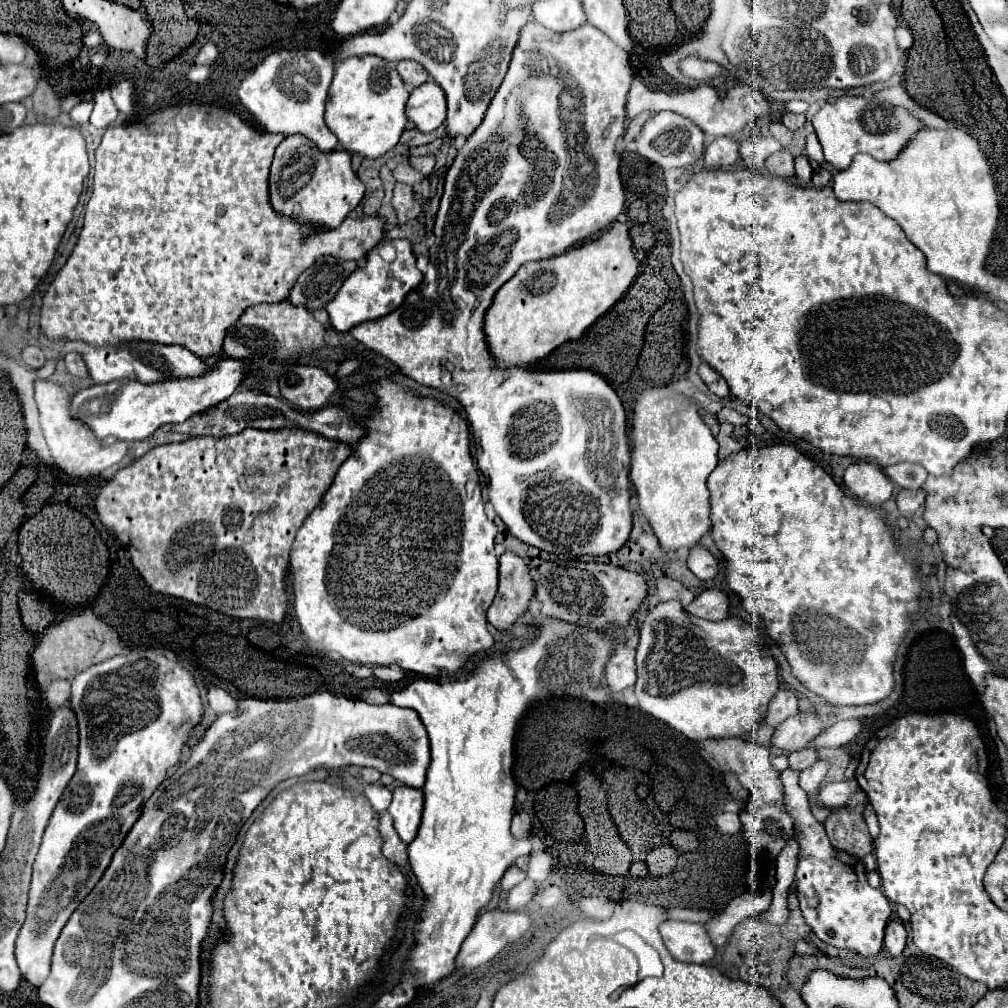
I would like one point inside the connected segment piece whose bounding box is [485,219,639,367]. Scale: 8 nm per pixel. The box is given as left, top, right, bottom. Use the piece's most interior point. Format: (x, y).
(546, 303)

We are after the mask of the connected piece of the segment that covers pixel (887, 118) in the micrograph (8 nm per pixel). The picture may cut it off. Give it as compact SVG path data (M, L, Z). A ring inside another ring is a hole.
M839 97L835 103L827 103L813 117L815 135L823 147L823 155L829 165L847 169L857 153L867 153L879 161L893 161L907 147L913 133L925 127L909 107L895 107L887 101L865 97Z

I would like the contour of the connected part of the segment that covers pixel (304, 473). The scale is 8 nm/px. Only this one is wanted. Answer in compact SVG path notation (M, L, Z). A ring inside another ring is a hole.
M299 427L271 431L245 429L227 437L197 437L183 443L167 443L119 469L101 489L95 507L99 521L117 535L129 551L133 567L151 589L205 605L223 615L281 623L287 611L283 581L295 533L307 519L307 513L321 503L349 453L349 445L329 441ZM271 559L277 559L277 581L269 575L269 571L275 573Z

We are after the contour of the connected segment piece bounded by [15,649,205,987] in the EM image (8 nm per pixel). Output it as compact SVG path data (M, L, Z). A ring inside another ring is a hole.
M151 649L117 655L79 673L73 679L71 709L75 711L79 725L77 771L65 787L43 833L43 843L33 865L27 919L15 947L15 957L23 977L35 987L49 977L53 945L61 929L77 905L99 883L111 863L113 853L117 847L121 847L123 839L139 819L145 801L165 781L169 767L179 763L181 751L193 735L193 727L199 725L205 713L195 679L177 661L171 661Z

